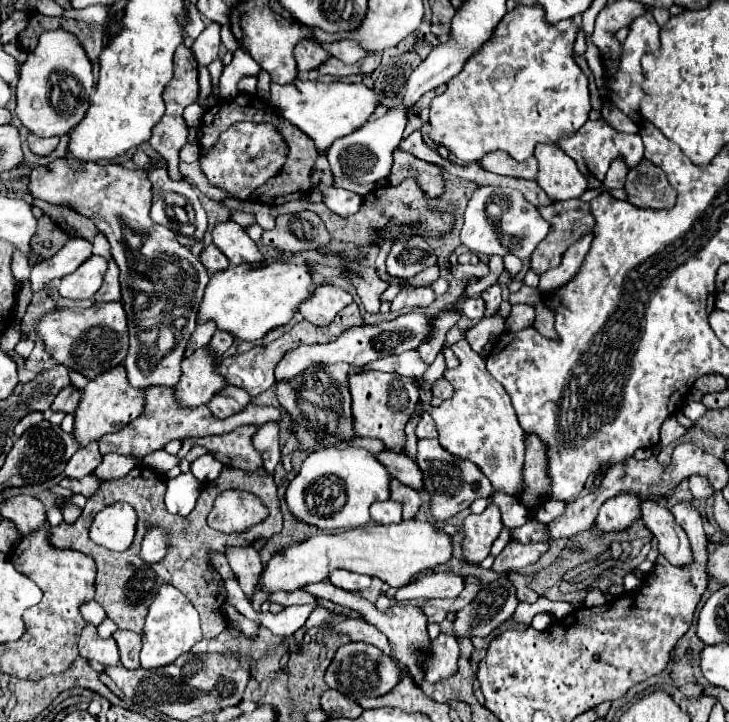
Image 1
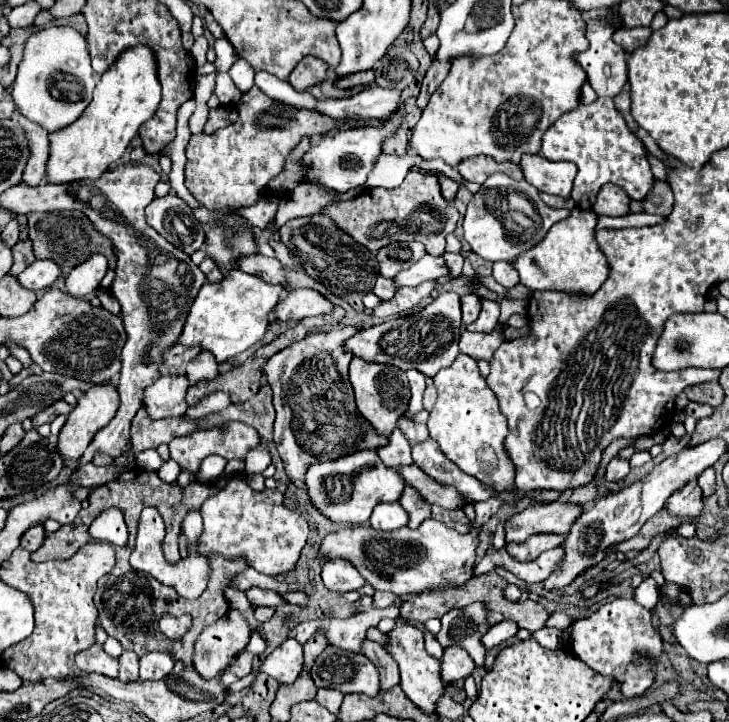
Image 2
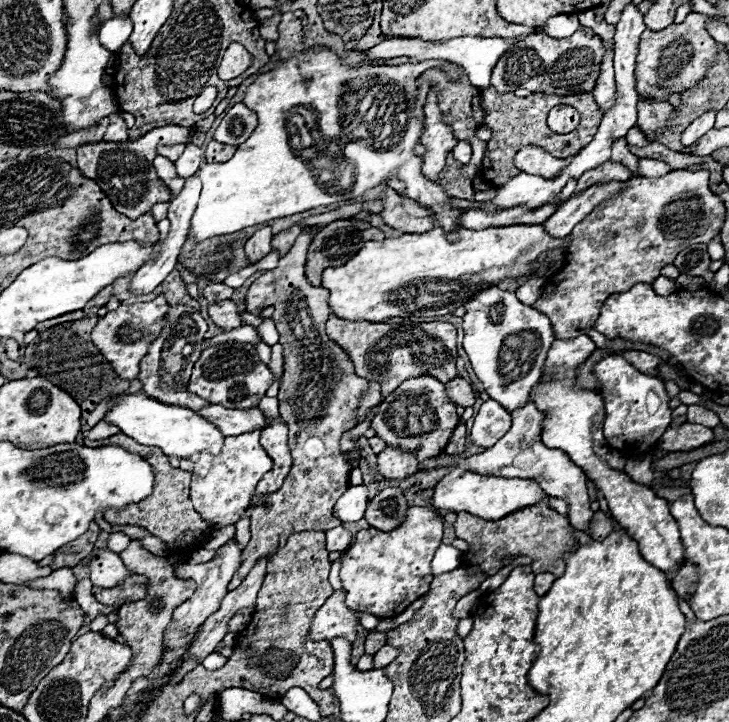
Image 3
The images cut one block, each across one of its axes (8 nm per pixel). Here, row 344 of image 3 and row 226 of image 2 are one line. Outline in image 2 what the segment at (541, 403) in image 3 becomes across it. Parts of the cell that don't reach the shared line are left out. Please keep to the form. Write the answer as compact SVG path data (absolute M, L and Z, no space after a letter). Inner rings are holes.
M574 208L574 210L572 210L572 212L570 212L570 216L568 216L568 218L566 218L566 220L560 220L560 222L556 222L556 224L554 224L554 226L552 226L552 228L550 228L550 230L548 230L548 234L546 234L546 236L544 236L544 238L542 238L542 240L540 240L540 242L538 242L538 244L534 244L534 246L532 246L532 248L530 248L530 250L528 250L528 252L532 252L532 254L526 254L526 252L522 252L522 254L520 254L520 256L518 256L518 258L516 258L516 260L512 260L512 266L514 266L514 268L516 268L516 270L518 270L518 276L520 276L520 284L524 284L524 286L526 286L526 288L530 288L530 290L554 290L554 292L564 292L564 294L584 294L584 296L592 296L592 294L594 294L594 292L598 292L598 290L600 290L600 286L602 286L602 284L604 284L604 280L606 280L606 278L608 278L608 262L606 262L606 256L604 256L604 254L602 254L602 250L600 250L600 246L598 246L598 242L596 242L596 238L594 238L594 228L596 228L596 220L598 220L598 216L596 216L596 214L594 214L594 212L592 212L592 210L580 210L580 208ZM562 254L572 254L572 270L570 270L570 266L566 266L566 264L562 264ZM580 274L592 274L592 294L586 294L586 282L588 282L588 278L586 278L586 276L580 276Z

